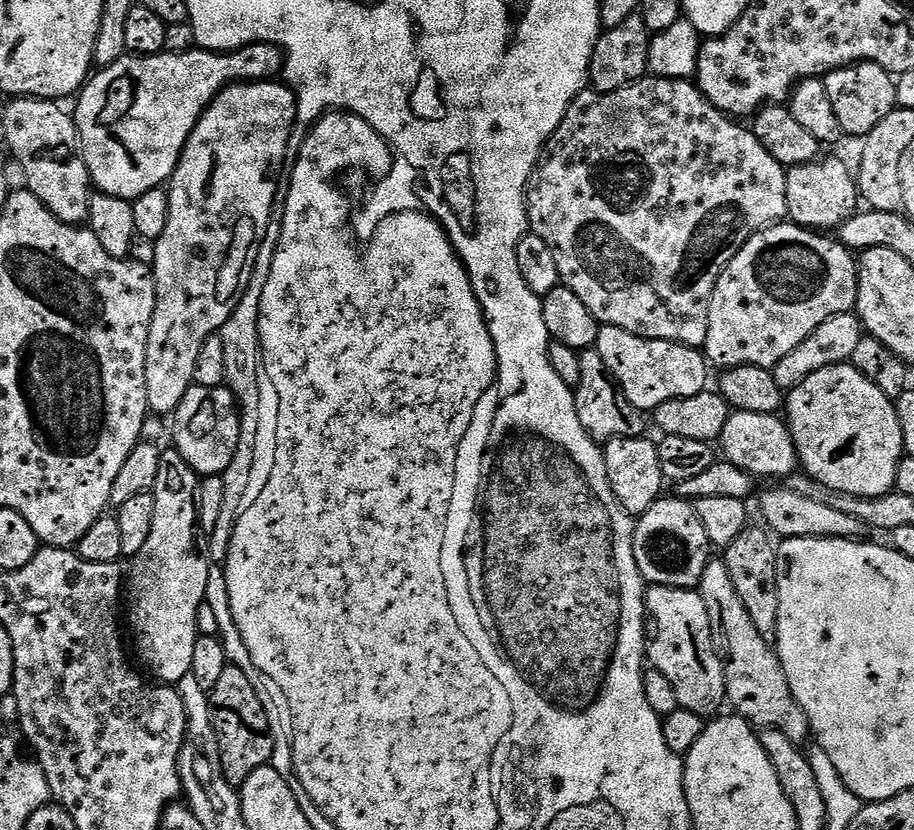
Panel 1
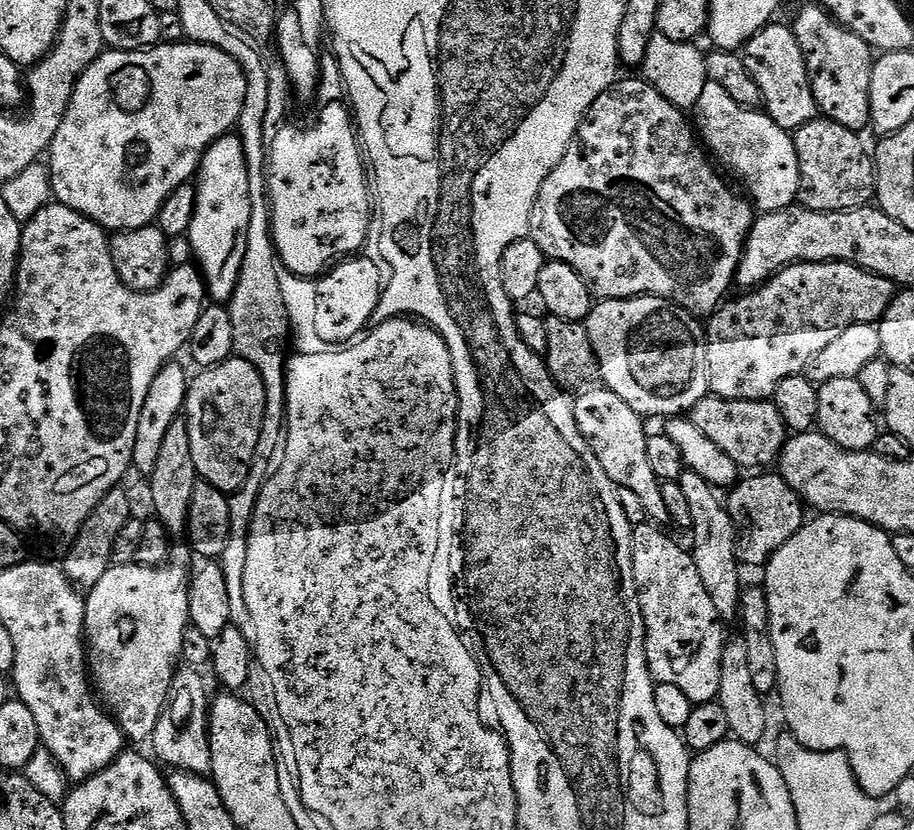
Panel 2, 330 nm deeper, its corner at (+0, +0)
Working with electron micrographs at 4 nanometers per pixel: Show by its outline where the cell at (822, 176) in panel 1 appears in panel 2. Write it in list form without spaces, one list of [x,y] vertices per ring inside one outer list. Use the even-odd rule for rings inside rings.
[[[817,118],[811,120],[806,126],[796,129],[794,139],[796,142],[796,153],[798,154],[798,162],[800,163],[800,194],[799,203],[805,208],[814,210],[815,212],[849,212],[852,208],[863,208],[871,205],[876,200],[876,168],[873,160],[873,153],[870,148],[864,145],[863,135],[860,132],[850,130],[846,126],[842,126],[838,122],[827,118]]]

